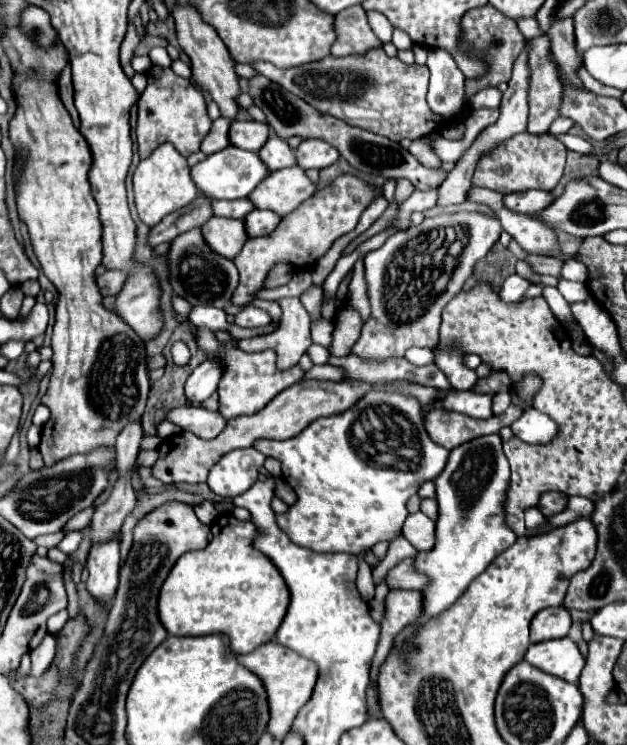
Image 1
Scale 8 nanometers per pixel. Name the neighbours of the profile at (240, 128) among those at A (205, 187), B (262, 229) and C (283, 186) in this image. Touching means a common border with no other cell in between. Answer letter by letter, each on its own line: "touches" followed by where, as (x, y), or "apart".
A: touches (243, 149)
B: apart
C: apart

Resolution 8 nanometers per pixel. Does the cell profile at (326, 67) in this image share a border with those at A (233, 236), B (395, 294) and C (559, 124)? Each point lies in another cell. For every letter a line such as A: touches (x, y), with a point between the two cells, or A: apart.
A: apart
B: apart
C: apart

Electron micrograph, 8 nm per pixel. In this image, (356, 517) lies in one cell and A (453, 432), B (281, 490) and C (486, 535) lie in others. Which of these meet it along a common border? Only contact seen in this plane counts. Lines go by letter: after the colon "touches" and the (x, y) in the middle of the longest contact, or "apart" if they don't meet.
A: touches (431, 436)
B: touches (292, 488)
C: touches (444, 467)

